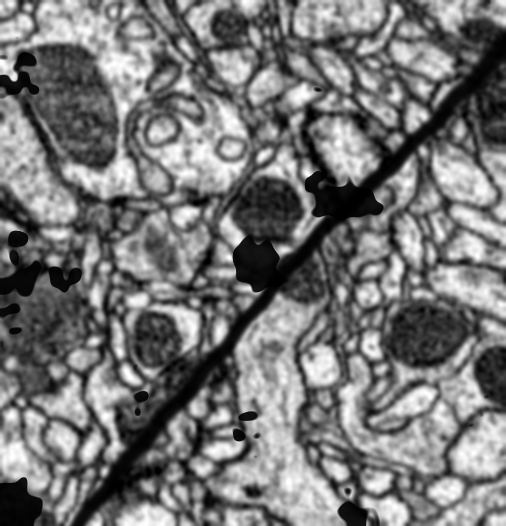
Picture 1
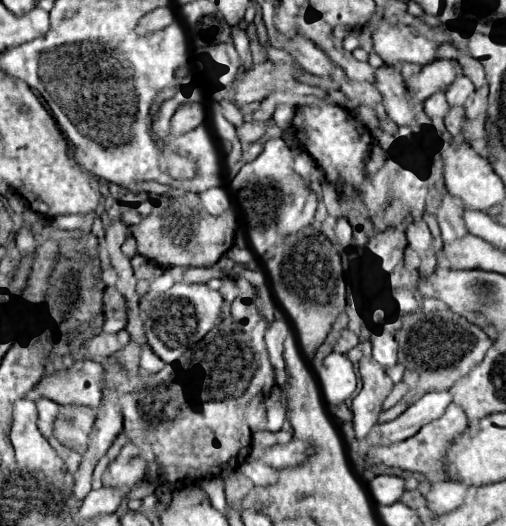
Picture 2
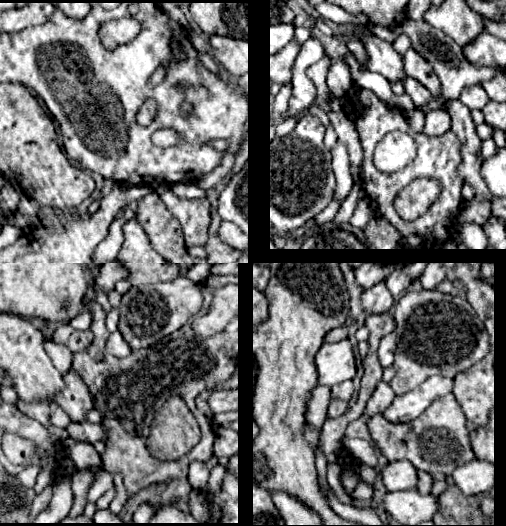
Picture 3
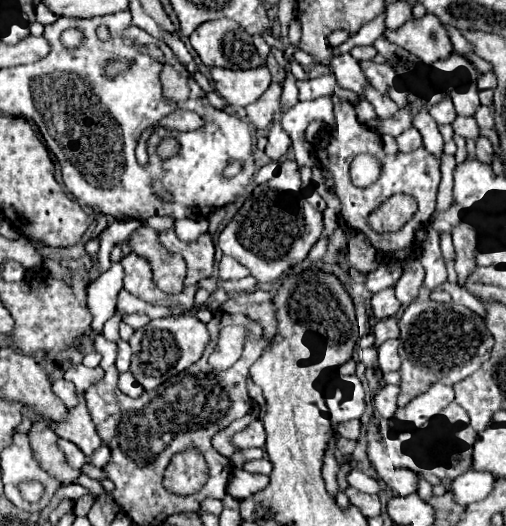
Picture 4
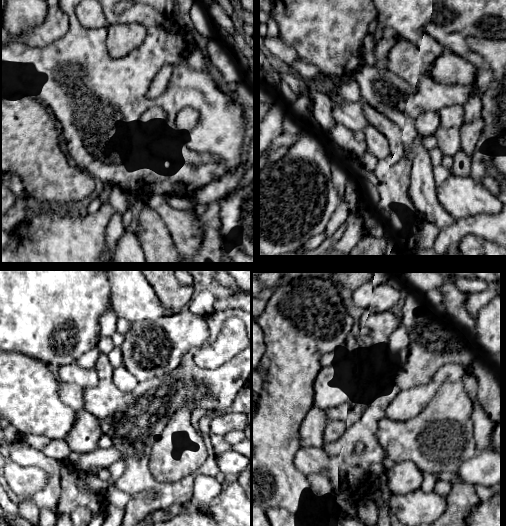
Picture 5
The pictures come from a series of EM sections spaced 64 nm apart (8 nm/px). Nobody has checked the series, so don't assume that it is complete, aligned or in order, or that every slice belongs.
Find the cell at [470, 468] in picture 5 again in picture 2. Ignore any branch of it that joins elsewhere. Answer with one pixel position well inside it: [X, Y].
[446, 496]

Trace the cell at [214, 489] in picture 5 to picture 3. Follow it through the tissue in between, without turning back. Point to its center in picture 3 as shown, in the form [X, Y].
[199, 474]

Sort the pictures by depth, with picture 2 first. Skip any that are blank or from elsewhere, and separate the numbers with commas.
2, 1, 4, 3, 5

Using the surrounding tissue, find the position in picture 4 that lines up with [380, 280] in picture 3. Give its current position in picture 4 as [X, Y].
[384, 289]

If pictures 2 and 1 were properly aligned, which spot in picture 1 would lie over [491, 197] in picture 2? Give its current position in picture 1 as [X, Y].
[477, 189]

